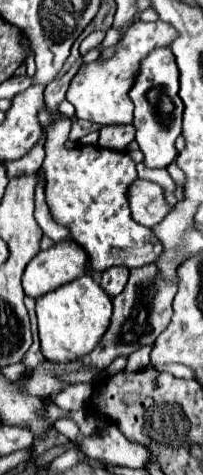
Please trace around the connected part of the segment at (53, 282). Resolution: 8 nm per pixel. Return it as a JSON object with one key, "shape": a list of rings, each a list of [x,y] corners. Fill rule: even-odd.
{"shape":[[[63,241],[55,247],[37,253],[23,273],[23,289],[31,299],[39,299],[45,293],[79,279],[87,267],[87,253],[79,243]]]}

